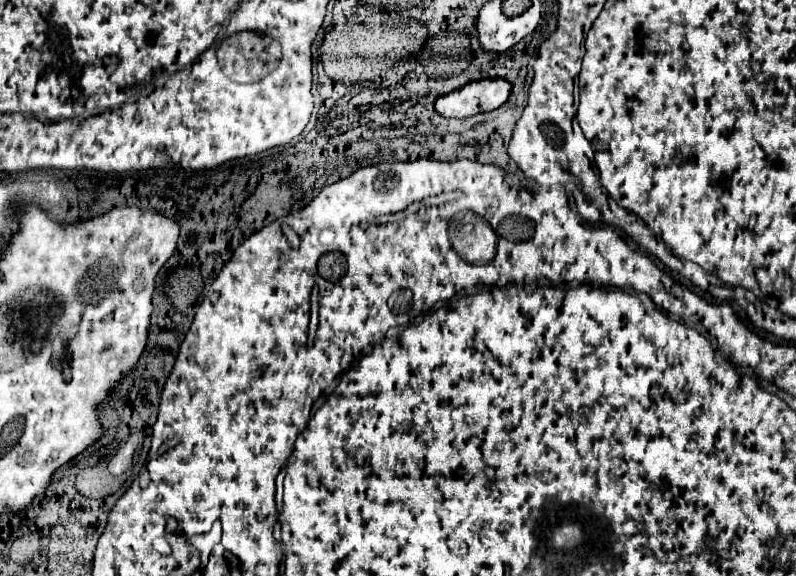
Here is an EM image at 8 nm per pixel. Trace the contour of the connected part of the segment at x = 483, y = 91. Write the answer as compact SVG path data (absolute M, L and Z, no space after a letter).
M504 79L470 81L464 87L438 97L434 109L442 117L472 117L476 113L498 109L502 103L506 103L510 89L510 83Z

